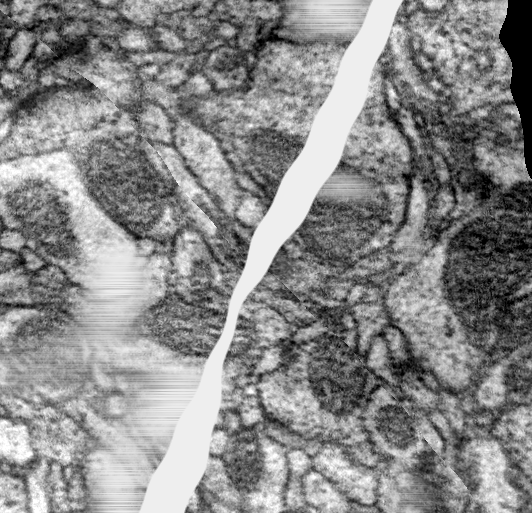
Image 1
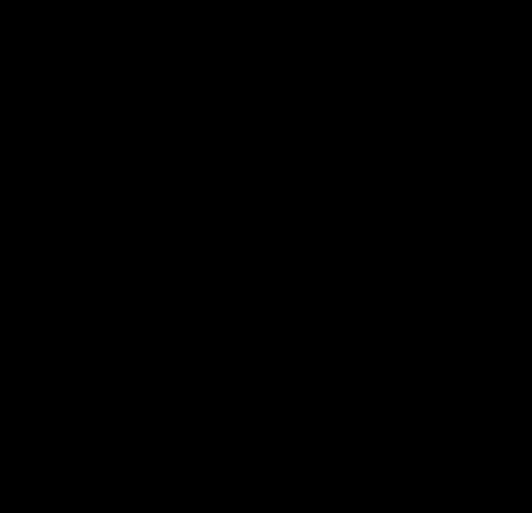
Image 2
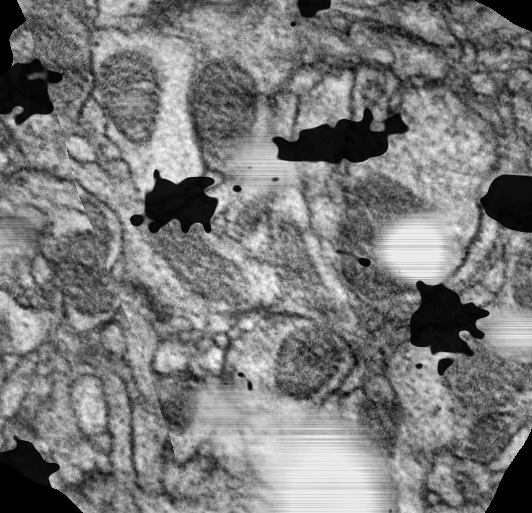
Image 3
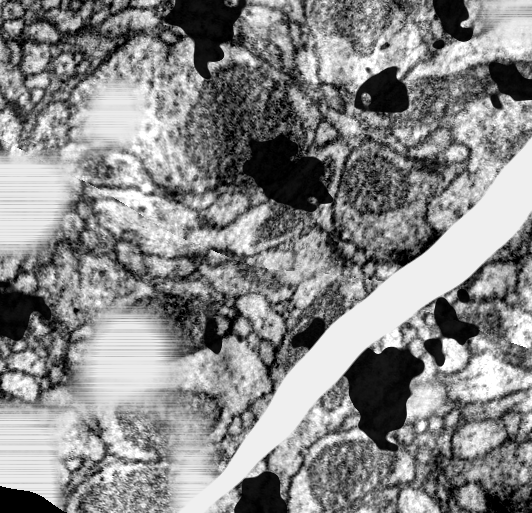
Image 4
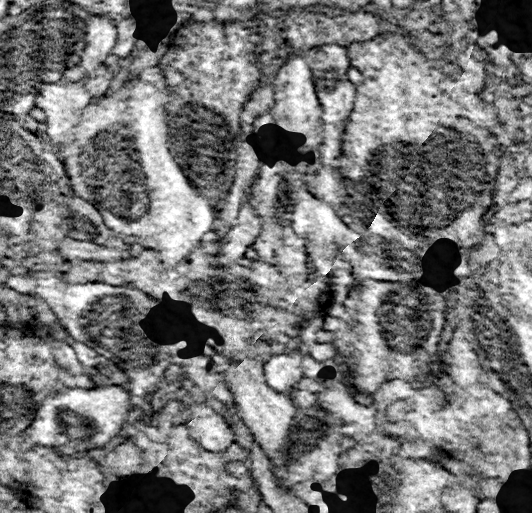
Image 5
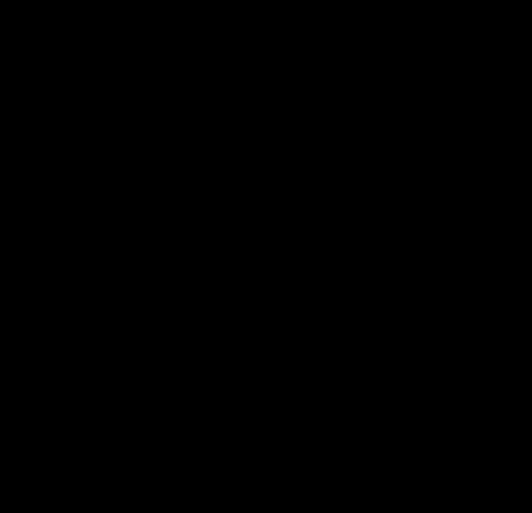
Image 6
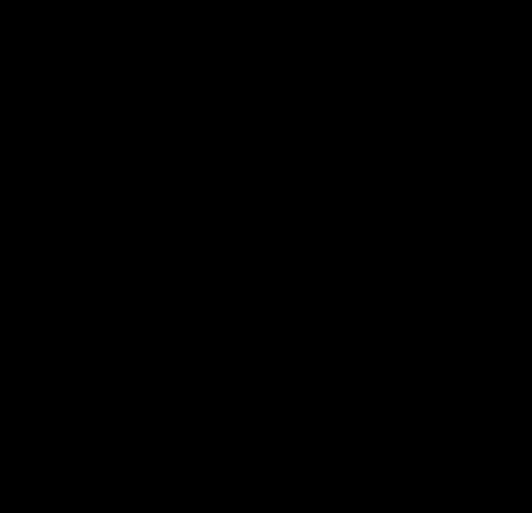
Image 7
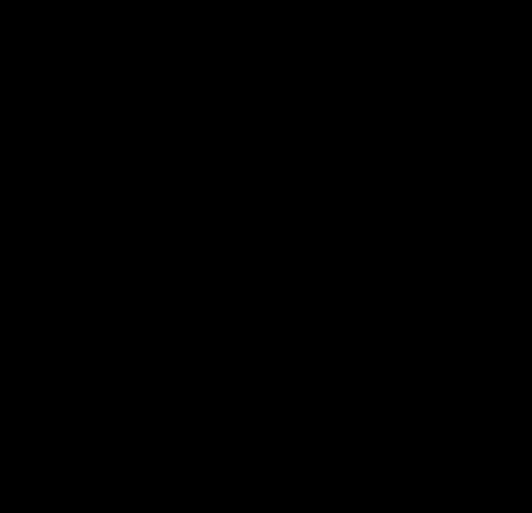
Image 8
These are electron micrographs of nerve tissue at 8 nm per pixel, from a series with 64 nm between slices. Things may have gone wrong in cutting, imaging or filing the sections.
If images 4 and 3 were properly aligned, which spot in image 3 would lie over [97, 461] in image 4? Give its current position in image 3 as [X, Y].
[93, 22]

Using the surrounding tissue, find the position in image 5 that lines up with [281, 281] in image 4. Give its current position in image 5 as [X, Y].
[276, 246]

